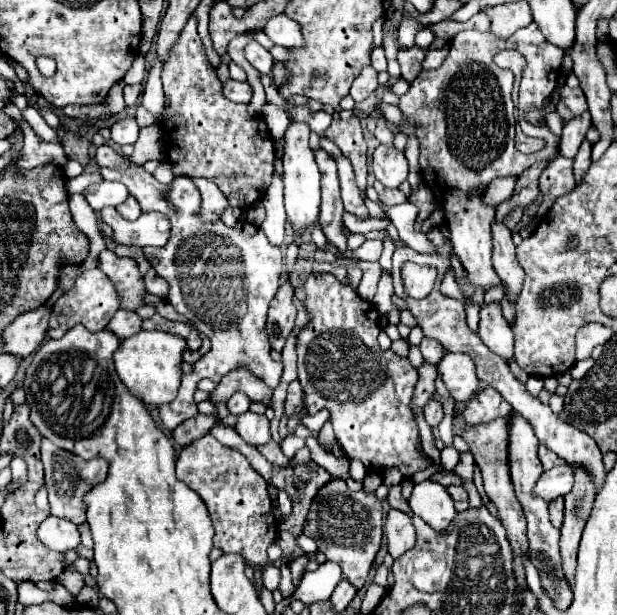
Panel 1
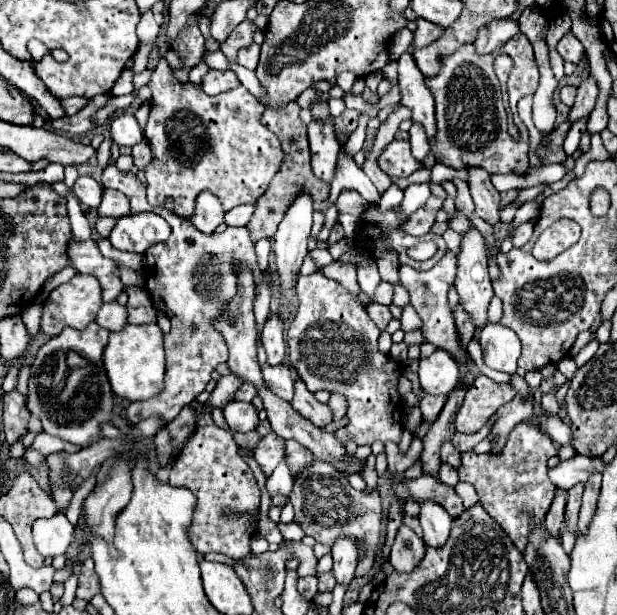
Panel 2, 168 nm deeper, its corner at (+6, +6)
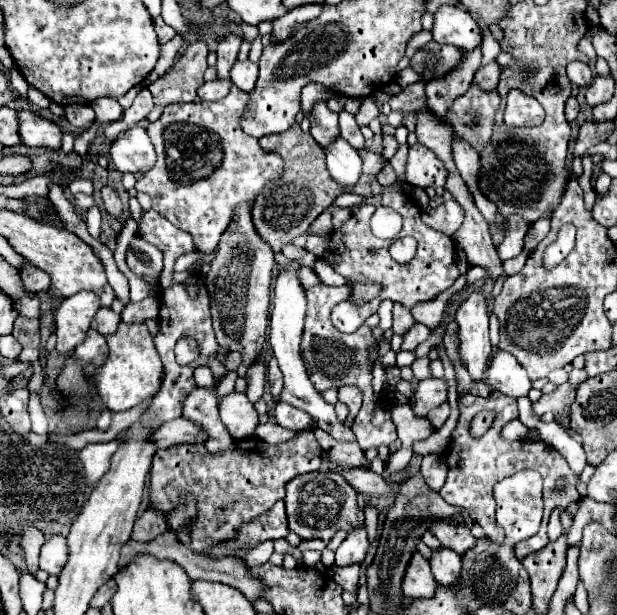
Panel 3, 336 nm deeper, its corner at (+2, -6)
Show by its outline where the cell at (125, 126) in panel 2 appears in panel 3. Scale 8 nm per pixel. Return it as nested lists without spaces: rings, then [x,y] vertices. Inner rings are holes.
[[[140,126],[122,132],[112,142],[110,158],[120,172],[146,172],[156,162],[154,146],[146,130]]]

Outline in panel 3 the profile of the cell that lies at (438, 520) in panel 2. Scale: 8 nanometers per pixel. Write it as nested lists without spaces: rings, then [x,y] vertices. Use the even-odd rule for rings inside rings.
[[[446,546],[432,550],[430,566],[432,566],[432,574],[438,580],[438,584],[444,584],[444,586],[454,584],[456,578],[460,576],[460,568],[462,568],[460,556]]]

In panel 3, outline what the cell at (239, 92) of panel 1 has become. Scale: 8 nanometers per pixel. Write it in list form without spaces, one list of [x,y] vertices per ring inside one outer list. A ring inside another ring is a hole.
[[[212,80],[212,82],[204,82],[200,88],[198,88],[198,96],[202,100],[222,100],[228,96],[232,88],[232,80]]]

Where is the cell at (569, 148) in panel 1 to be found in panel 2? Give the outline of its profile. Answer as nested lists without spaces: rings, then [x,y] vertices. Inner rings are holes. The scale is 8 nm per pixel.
[[[588,76],[588,78],[584,78],[580,84],[578,84],[578,96],[576,96],[576,102],[574,102],[574,106],[572,106],[572,110],[570,110],[570,122],[576,122],[578,118],[582,118],[582,116],[588,116],[592,110],[594,110],[594,106],[596,106],[596,98],[598,98],[598,84],[596,84],[596,80],[592,78],[592,76]]]

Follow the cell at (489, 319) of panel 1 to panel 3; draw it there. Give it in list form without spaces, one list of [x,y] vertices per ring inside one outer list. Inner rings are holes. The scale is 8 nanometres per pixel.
[[[494,350],[490,364],[486,368],[486,382],[492,390],[498,390],[512,398],[526,396],[532,388],[526,370],[506,350]]]

